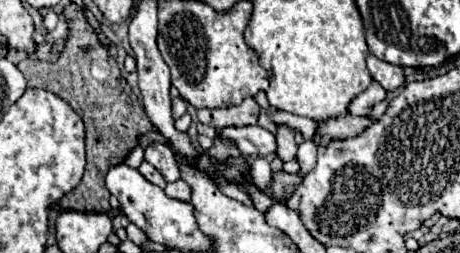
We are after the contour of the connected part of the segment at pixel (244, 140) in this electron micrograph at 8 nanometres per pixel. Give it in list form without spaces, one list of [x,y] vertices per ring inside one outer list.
[[[241,126],[241,128],[223,128],[221,134],[237,142],[237,148],[243,156],[257,154],[257,156],[271,156],[275,154],[275,136],[261,128],[261,126]]]

